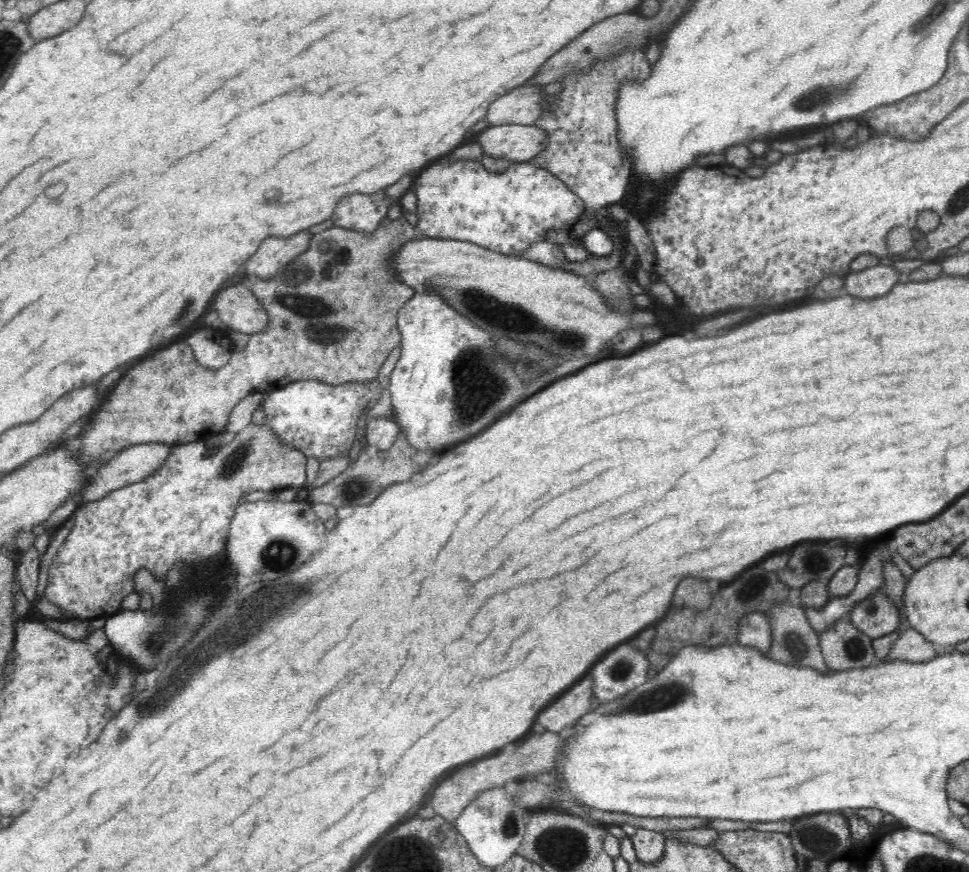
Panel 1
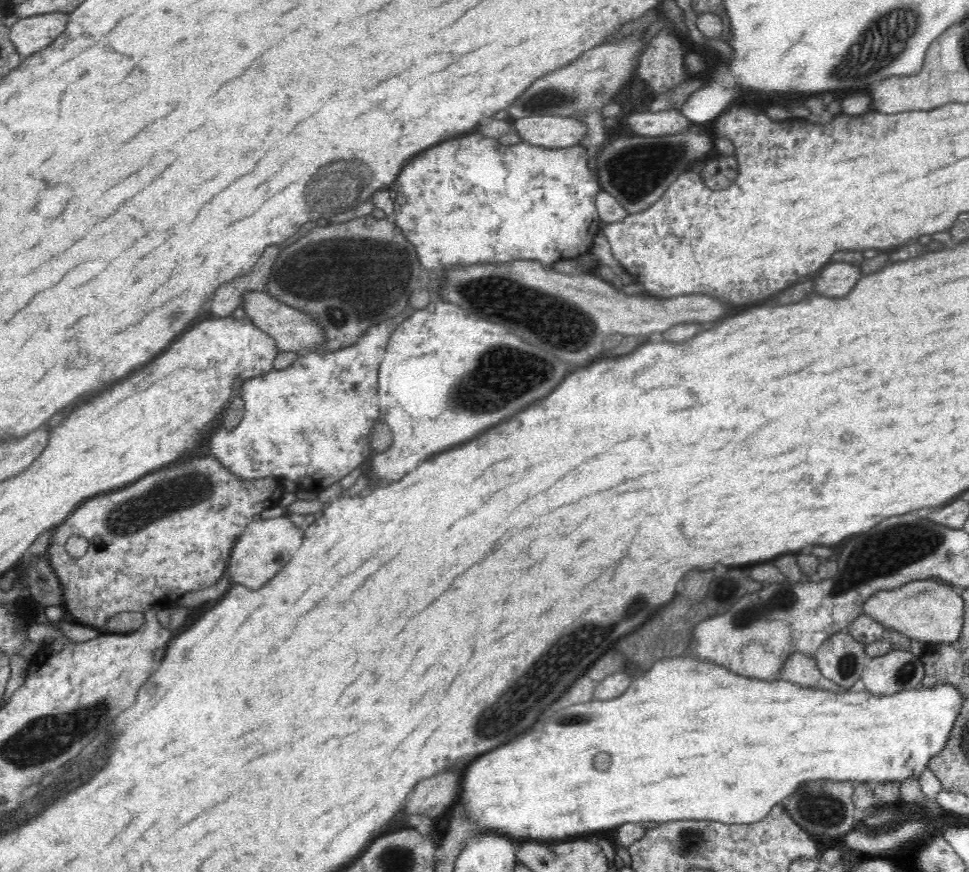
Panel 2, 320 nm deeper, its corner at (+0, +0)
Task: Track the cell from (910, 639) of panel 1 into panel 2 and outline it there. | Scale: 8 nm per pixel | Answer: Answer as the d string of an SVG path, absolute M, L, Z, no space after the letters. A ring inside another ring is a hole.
M892 649L869 660L862 671L860 683L874 696L890 696L921 687L924 675L925 668L919 656L909 650Z

